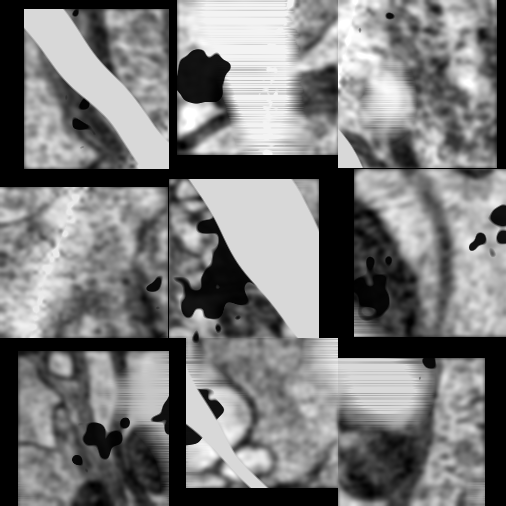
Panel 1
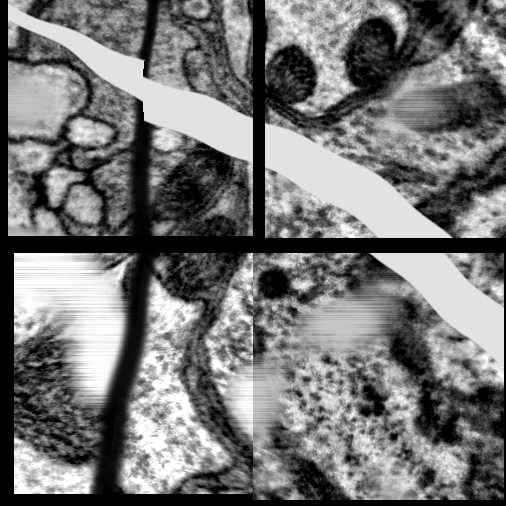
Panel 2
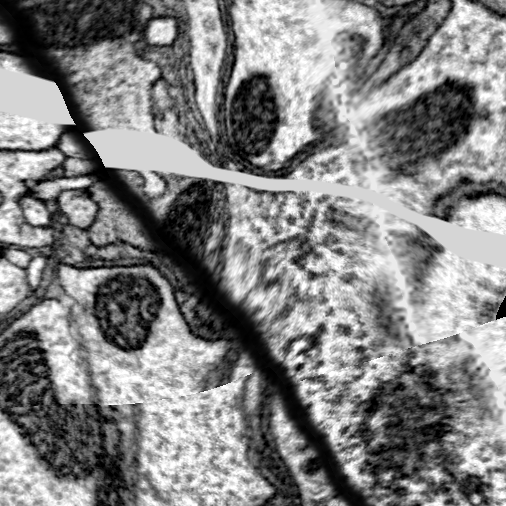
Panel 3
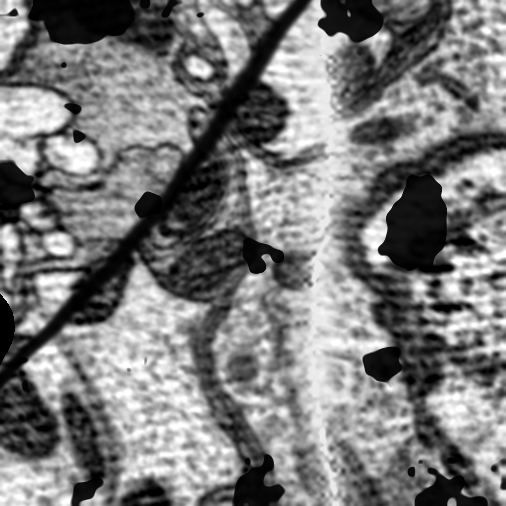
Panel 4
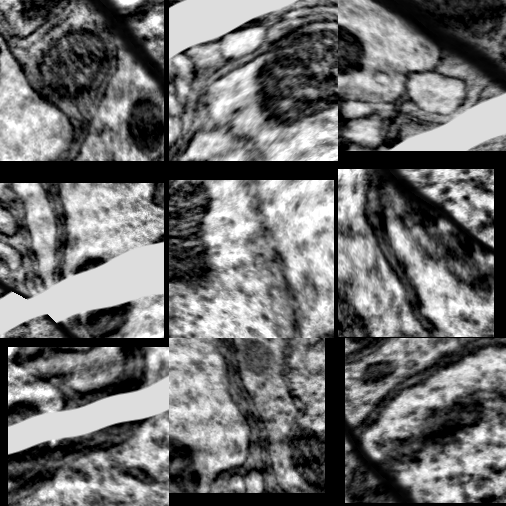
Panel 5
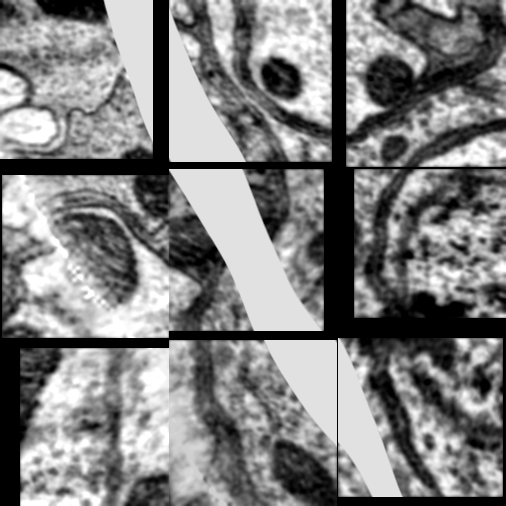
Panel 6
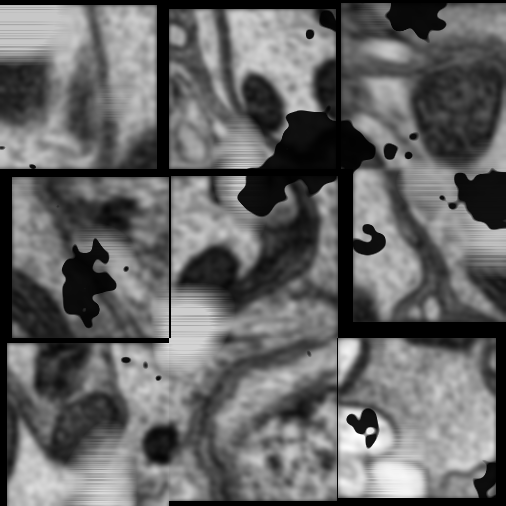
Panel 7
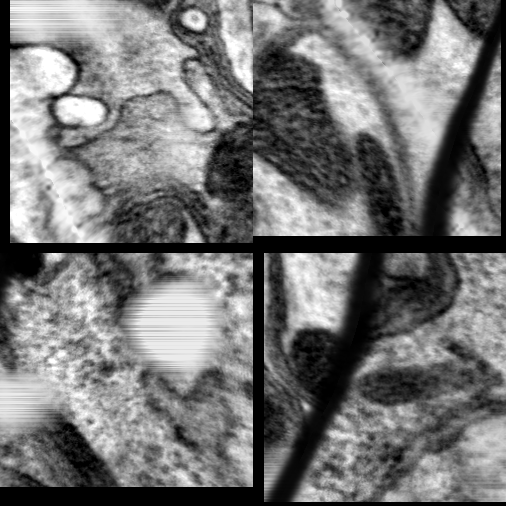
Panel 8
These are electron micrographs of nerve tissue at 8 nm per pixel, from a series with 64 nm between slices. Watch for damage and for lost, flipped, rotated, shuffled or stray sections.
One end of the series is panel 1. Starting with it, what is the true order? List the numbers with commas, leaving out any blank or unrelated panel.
1, 3, 2, 8, 4, 7, 5, 6

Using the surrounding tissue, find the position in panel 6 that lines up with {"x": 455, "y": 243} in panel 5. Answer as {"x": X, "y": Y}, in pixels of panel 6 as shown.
{"x": 474, "y": 381}

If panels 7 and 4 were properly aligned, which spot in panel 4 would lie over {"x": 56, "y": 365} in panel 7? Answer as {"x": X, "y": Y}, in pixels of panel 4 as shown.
{"x": 186, "y": 205}

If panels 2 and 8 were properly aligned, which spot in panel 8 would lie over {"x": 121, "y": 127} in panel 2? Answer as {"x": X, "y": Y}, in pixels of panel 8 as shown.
{"x": 112, "y": 103}

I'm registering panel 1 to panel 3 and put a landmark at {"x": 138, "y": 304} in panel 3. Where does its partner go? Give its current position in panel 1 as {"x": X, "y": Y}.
{"x": 260, "y": 311}

